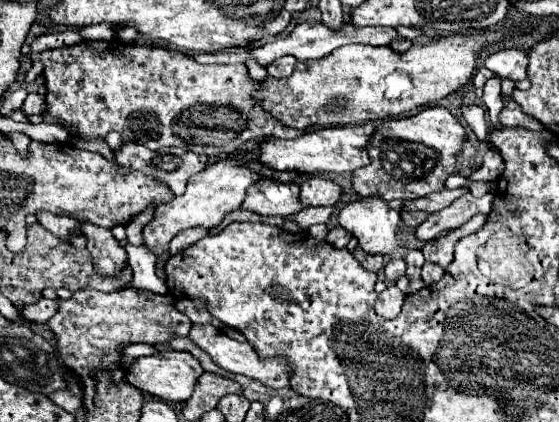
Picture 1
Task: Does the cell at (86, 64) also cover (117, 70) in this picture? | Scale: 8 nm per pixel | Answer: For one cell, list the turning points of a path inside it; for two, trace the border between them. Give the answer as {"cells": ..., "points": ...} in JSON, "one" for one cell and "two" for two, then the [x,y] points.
{"cells":"one","points":[[96,70]]}

